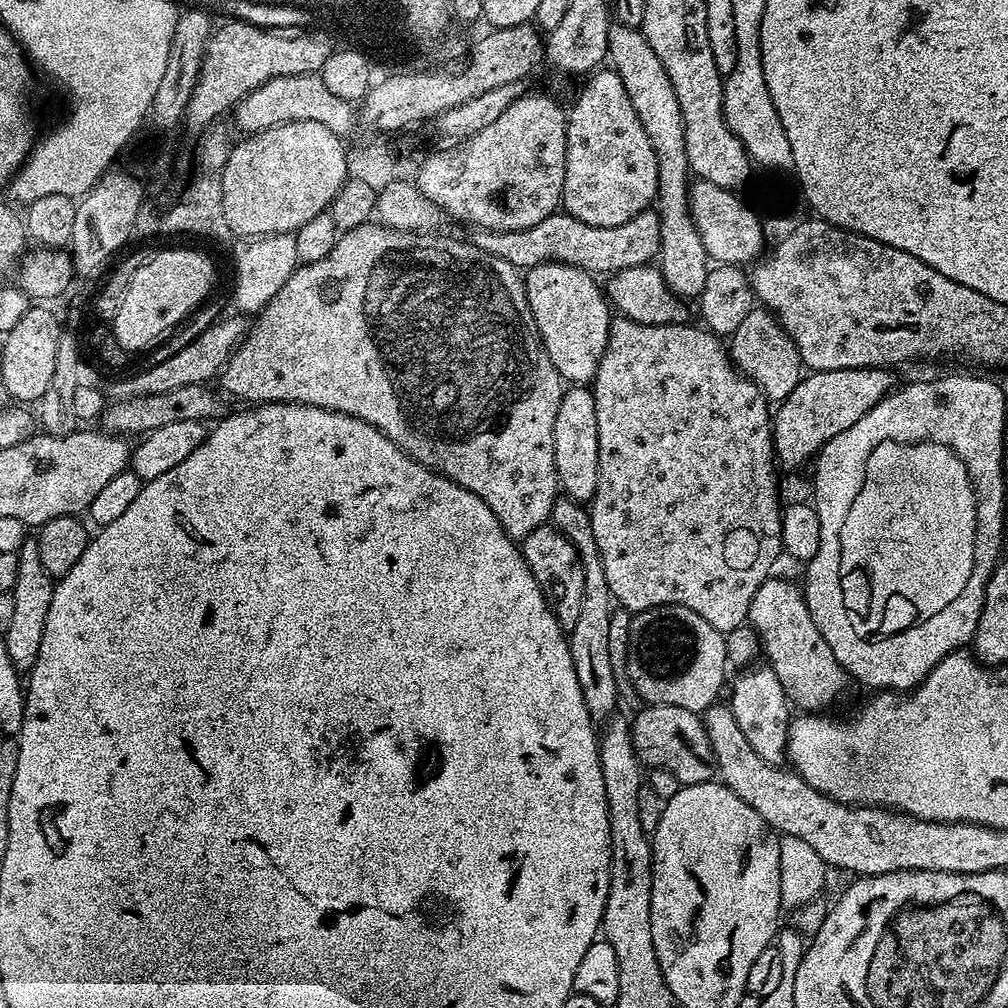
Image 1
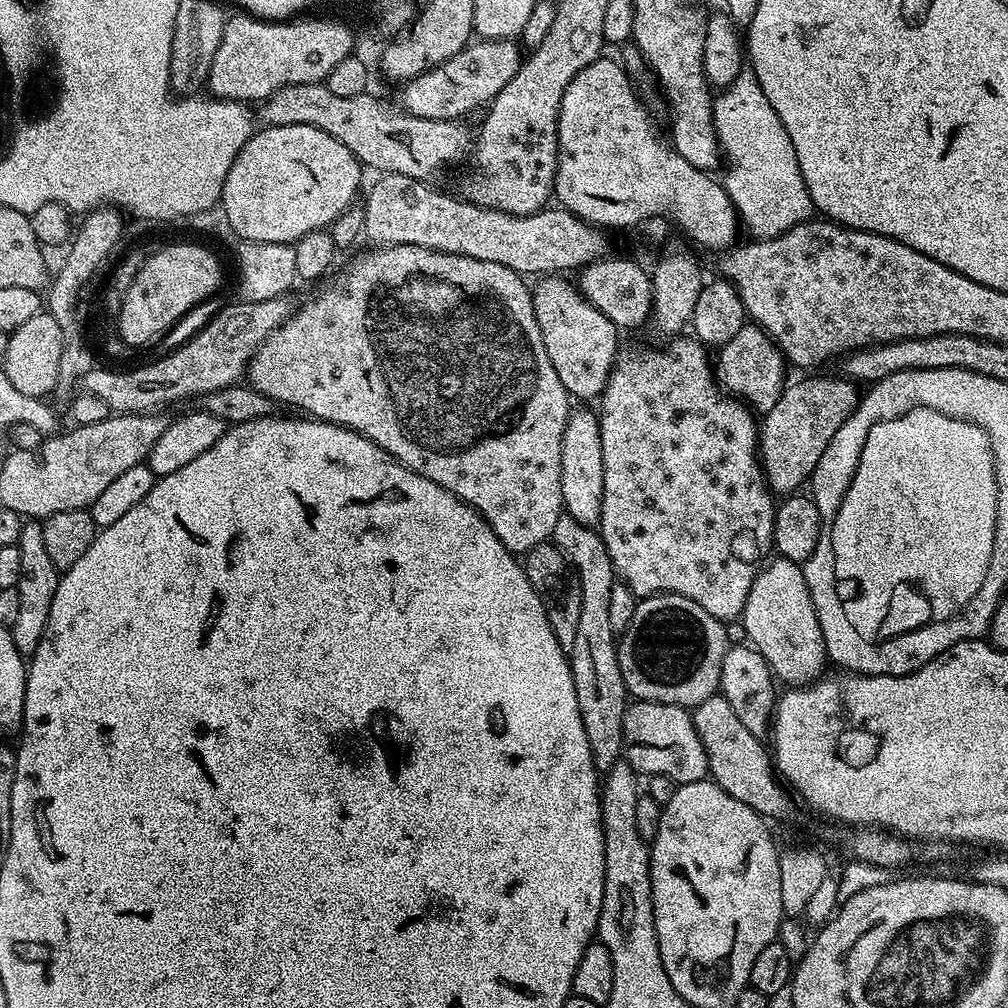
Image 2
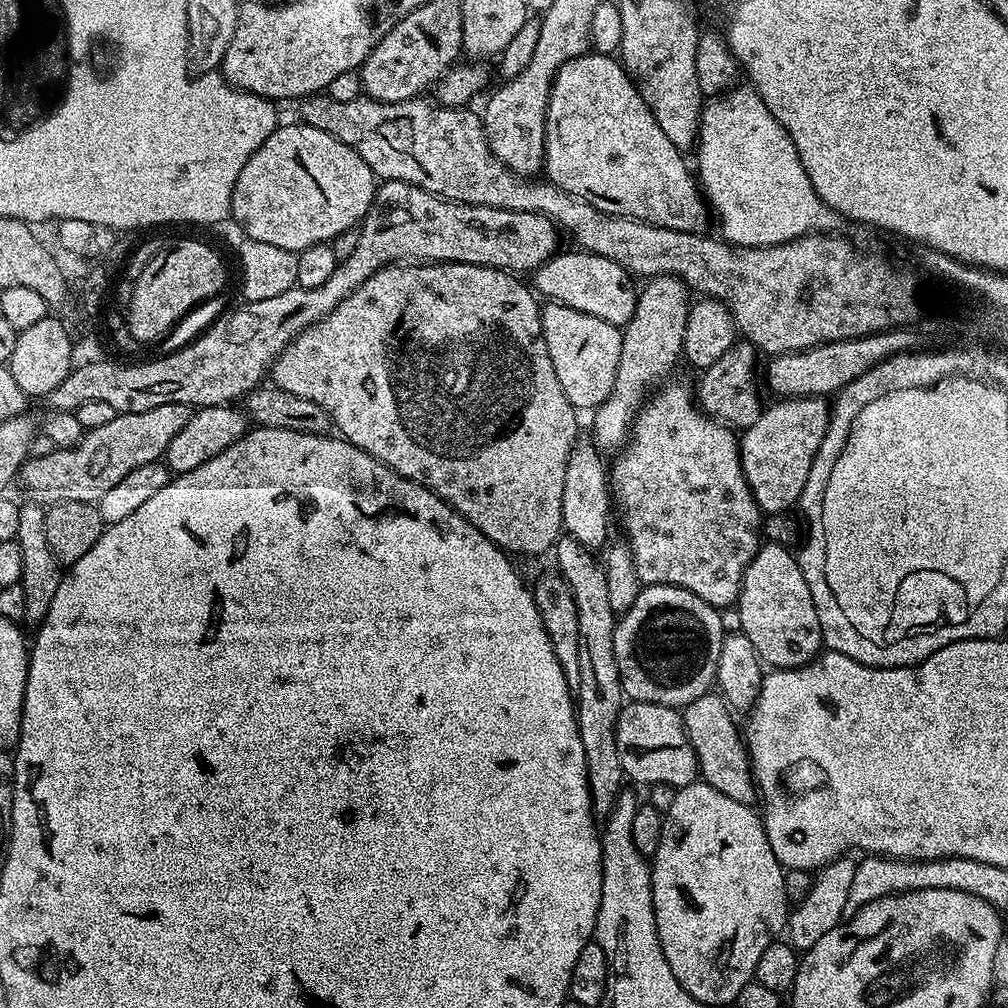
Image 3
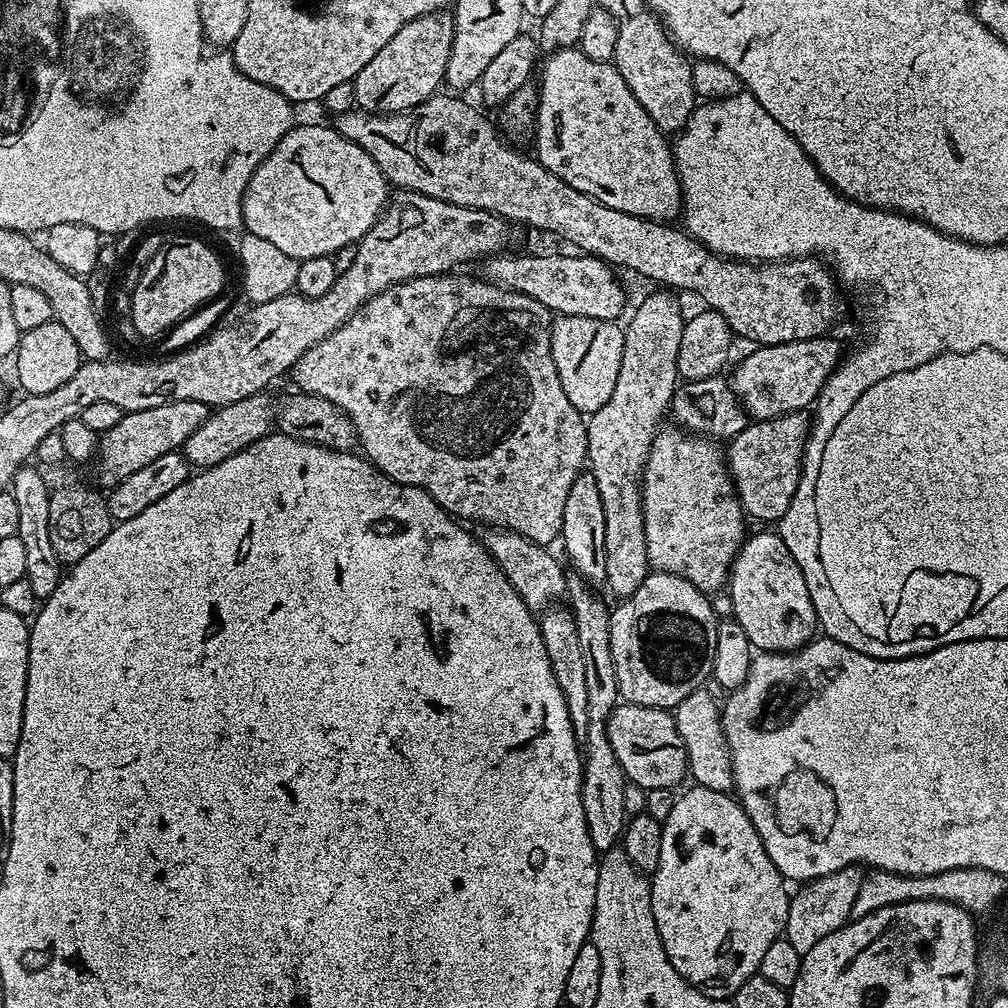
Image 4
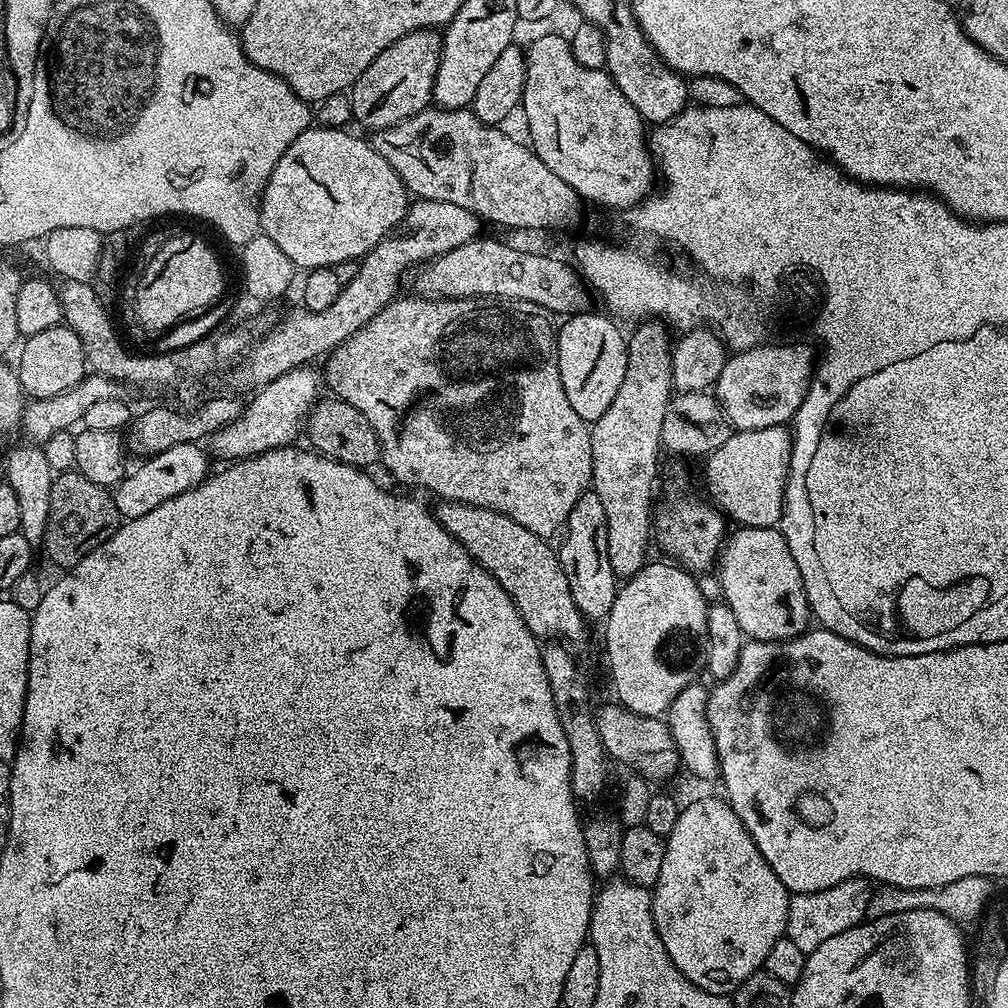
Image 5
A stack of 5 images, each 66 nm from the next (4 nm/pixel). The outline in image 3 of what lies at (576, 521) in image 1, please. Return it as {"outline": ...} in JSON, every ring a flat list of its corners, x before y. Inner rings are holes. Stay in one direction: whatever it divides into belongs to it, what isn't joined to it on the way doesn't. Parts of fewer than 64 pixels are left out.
{"outline":[[564,534,556,541,554,555,560,567,557,568,559,575,570,586,574,606,578,606,578,686,574,690,574,707,582,750,586,750,586,778,592,810,597,817,607,818,626,784,616,741,618,714,626,703,618,662,614,658,614,630,618,615,610,608,604,565,597,557,596,560,592,557,595,556,593,549]]}

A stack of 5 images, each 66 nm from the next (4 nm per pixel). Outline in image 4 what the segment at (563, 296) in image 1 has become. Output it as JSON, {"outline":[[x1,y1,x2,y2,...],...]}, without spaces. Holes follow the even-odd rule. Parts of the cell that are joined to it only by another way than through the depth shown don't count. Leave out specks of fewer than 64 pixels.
{"outline":[[556,316,552,322,552,357,562,378,562,390,570,398,581,414,591,414,602,410,614,391,614,382,618,382,618,369,622,367,622,346,624,330,619,323,598,318,581,316]]}

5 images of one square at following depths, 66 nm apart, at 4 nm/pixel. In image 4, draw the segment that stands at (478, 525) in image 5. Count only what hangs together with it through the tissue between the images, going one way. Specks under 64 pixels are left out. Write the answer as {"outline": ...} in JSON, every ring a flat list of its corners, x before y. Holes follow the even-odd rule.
{"outline":[[487,529,480,541,488,553,494,558,496,564,506,574,510,586,518,590,522,602,533,612,539,614,546,608,553,607,556,600,565,595,568,590,568,576,563,572,557,560,549,553,551,552,543,545,530,542,525,536,514,534,504,529]]}

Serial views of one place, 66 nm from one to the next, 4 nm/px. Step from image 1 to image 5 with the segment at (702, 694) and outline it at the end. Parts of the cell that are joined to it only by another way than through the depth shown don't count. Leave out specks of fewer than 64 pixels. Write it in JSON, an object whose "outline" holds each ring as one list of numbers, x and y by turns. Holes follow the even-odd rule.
{"outline":[[675,562,645,563,638,574,619,585,614,606,603,621,604,648,608,651,608,668,612,671,615,699,629,712,639,716,663,717,670,702,690,685,705,667,702,653,708,635,704,620,709,601,693,573]]}

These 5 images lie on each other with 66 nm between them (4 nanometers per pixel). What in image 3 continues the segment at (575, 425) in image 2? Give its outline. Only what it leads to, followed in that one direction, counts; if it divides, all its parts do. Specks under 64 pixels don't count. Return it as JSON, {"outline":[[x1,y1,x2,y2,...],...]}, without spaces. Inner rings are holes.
{"outline":[[581,439,572,448,570,462,566,466,566,486,562,490,562,518,564,519,563,531,573,536,582,546,593,550,605,547,604,539,608,536,608,519,614,516,614,501,610,491,610,474,606,469,606,462,591,439]]}

